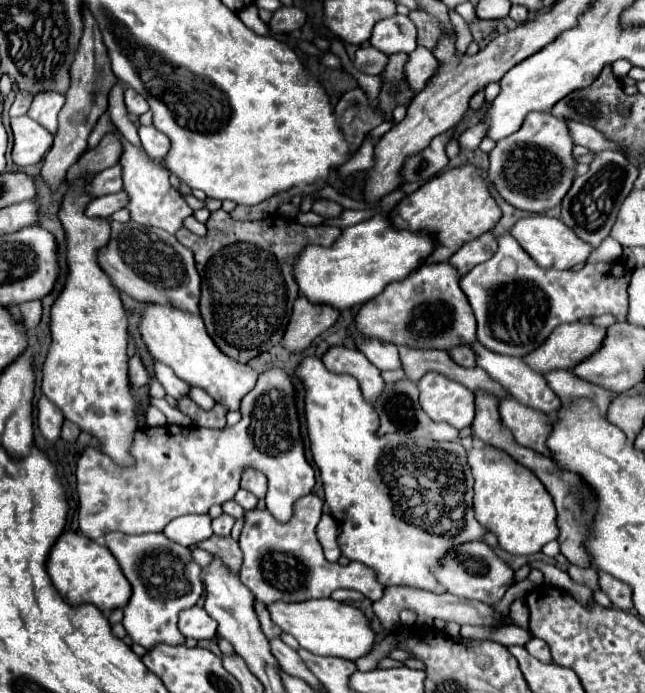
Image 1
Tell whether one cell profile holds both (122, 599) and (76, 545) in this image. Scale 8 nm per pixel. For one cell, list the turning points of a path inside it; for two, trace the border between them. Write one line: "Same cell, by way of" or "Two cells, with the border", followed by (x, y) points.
Same cell, by way of (117, 593), (98, 578)

